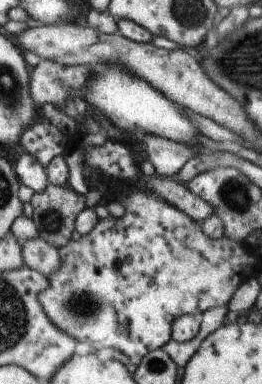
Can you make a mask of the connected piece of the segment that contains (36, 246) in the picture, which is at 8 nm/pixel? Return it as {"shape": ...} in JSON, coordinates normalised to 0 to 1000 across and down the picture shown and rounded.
{"shape":[[[153,622],[84,630],[80,667],[92,690],[172,719],[221,706],[233,685],[225,646]]]}

